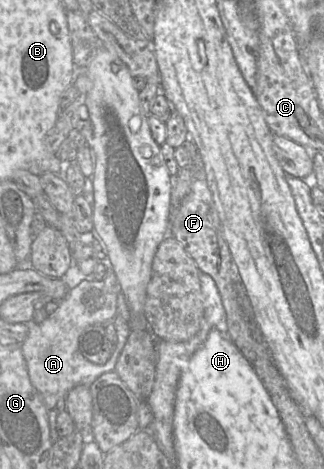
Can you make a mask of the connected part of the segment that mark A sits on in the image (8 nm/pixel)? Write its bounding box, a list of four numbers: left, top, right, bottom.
[21,258,121,410]

